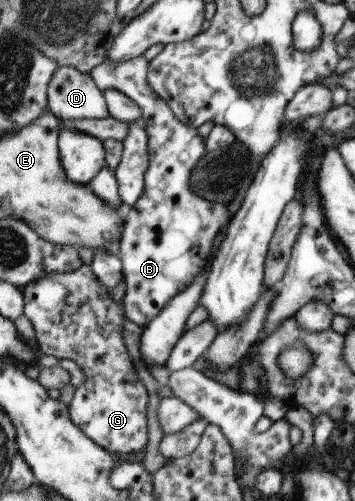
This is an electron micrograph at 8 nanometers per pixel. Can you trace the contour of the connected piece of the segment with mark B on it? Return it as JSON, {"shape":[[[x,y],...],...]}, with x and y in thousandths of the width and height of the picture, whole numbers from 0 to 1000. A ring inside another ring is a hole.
{"shape":[[[394,110],[380,118],[310,124],[290,120],[265,140],[251,144],[259,160],[285,180],[330,180],[372,198],[400,224],[394,240],[400,259],[411,267],[411,299],[417,299],[417,331],[406,343],[400,383],[363,415],[352,417],[349,435],[355,451],[327,505],[344,521],[346,565],[352,583],[344,589],[344,623],[366,643],[383,651],[406,651],[428,635],[448,627],[504,583],[518,581],[586,531],[594,513],[594,491],[608,475],[620,475],[620,463],[639,447],[648,425],[631,407],[580,403],[575,395],[552,391],[535,375],[535,339],[558,327],[558,315],[583,303],[575,291],[580,283],[558,271],[549,255],[501,244],[468,206],[431,186],[411,160],[417,120]]]}

